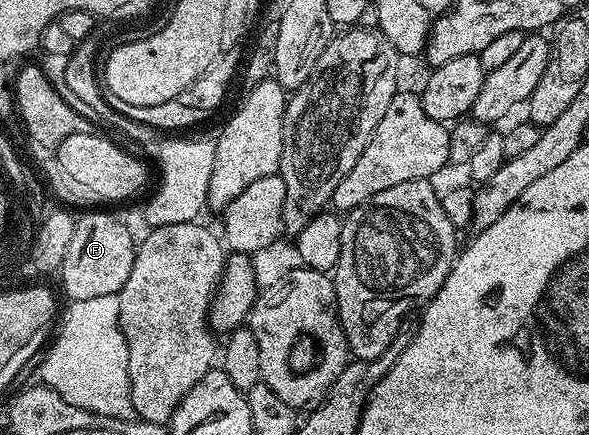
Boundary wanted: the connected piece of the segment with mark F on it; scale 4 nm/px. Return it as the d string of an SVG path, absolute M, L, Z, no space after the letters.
M86 214L74 224L72 240L62 261L62 290L70 302L92 300L95 296L112 296L124 288L128 272L132 272L136 238L118 218L110 214Z

